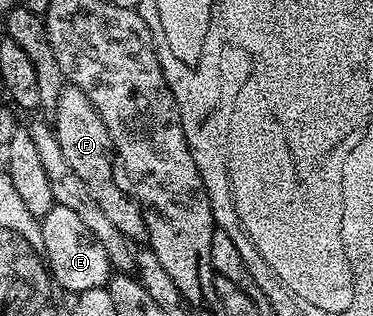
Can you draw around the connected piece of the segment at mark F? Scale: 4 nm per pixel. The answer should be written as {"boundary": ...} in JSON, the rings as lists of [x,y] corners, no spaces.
{"boundary":[[[66,84],[52,115],[51,125],[67,164],[71,164],[75,176],[79,176],[83,184],[87,184],[87,192],[91,192],[95,204],[99,204],[100,210],[107,215],[107,220],[111,220],[111,224],[115,224],[115,228],[119,228],[119,232],[123,232],[130,243],[144,243],[149,233],[141,211],[141,202],[129,189],[125,170],[117,160],[117,149],[111,140],[111,132],[107,132],[107,124],[103,124],[99,112],[95,112],[95,104],[91,104],[91,100],[87,100],[87,96],[79,92],[79,88]]]}

